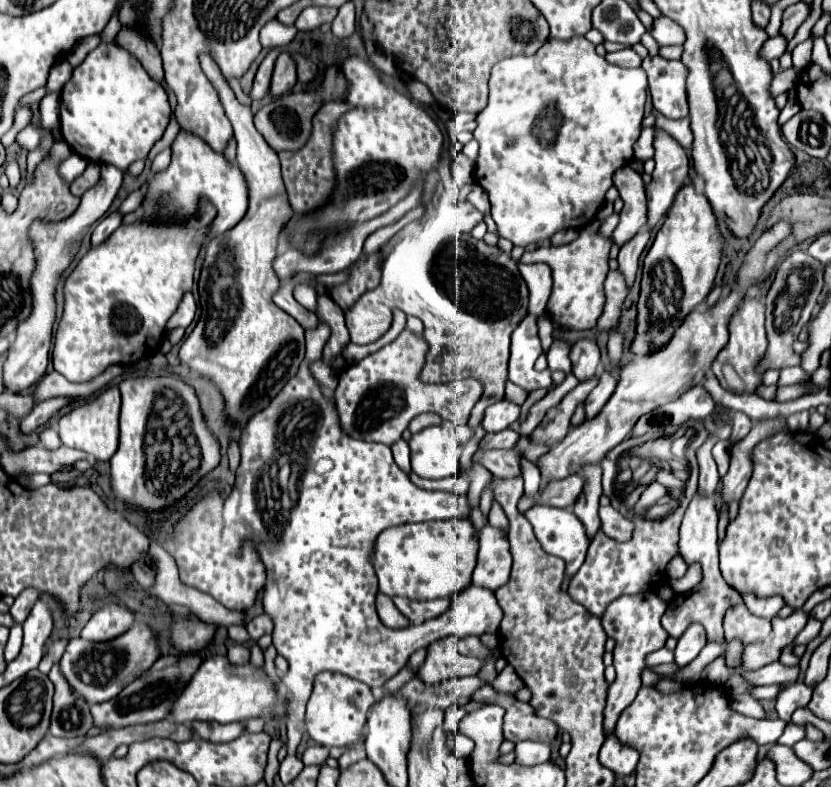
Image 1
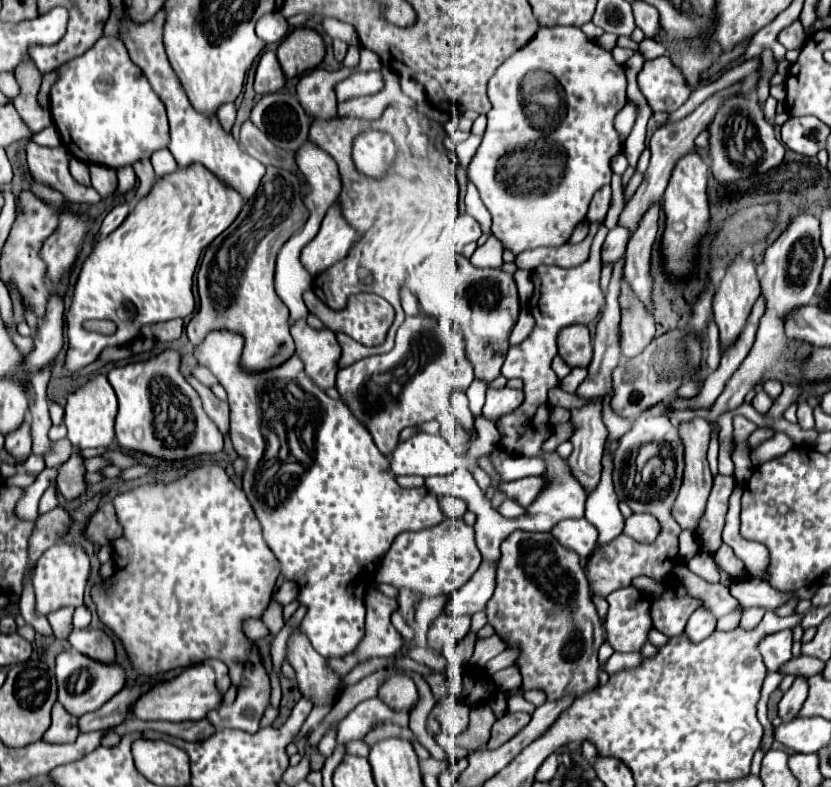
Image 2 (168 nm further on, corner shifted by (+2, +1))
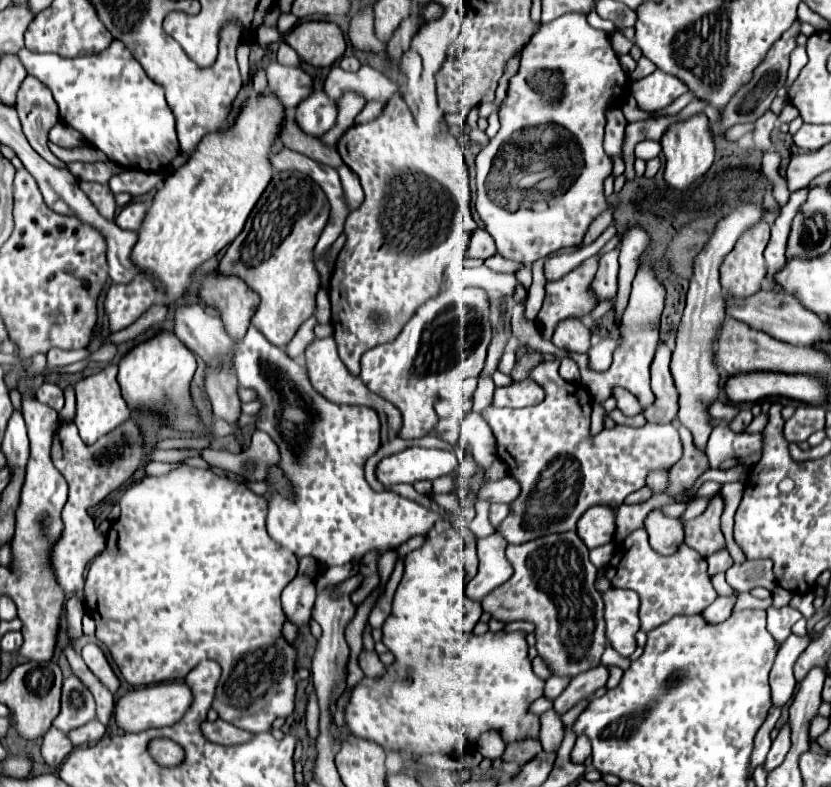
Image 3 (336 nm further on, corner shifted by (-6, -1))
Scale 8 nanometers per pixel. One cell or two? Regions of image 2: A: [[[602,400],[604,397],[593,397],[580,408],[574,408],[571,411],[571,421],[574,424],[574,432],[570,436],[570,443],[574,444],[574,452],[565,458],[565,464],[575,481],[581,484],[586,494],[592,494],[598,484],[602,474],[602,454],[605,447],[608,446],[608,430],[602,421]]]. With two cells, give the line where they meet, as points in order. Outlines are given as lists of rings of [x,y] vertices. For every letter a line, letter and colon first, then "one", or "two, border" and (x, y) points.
A: one

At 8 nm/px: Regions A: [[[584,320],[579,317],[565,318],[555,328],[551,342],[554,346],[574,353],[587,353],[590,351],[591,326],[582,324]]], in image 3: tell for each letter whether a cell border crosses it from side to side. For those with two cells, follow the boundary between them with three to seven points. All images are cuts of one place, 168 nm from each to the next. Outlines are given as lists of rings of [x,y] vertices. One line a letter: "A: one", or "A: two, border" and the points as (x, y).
A: one

